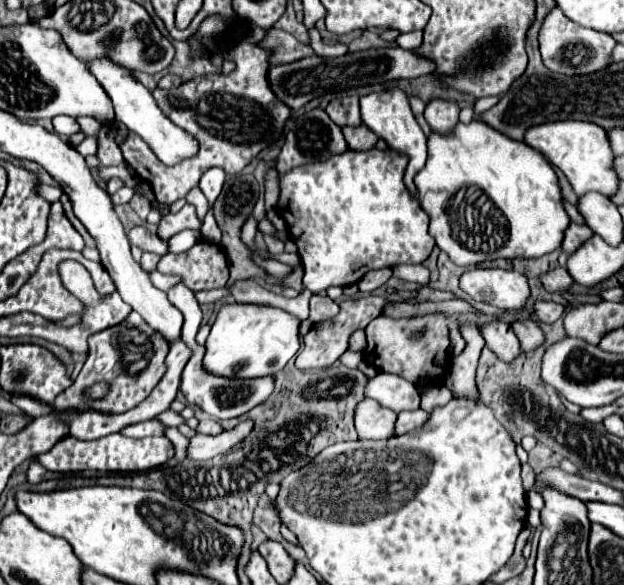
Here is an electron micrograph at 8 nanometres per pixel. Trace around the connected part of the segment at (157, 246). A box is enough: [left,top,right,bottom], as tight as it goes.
[128,225,168,255]

